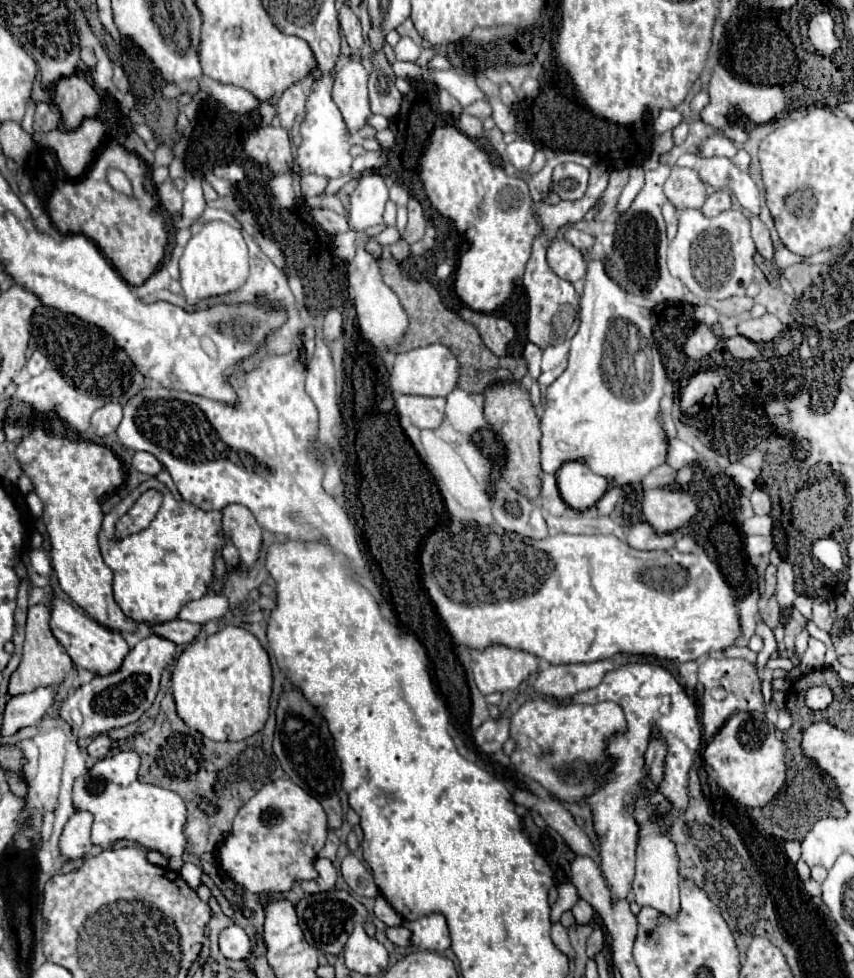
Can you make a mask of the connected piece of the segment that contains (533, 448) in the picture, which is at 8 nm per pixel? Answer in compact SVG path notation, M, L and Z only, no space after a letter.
M505 381L505 385L491 385L483 393L485 397L485 419L489 425L501 435L509 455L507 455L507 465L503 471L503 479L515 487L519 493L523 493L529 499L539 497L539 439L541 439L541 429L539 429L539 417L535 413L535 407L531 403L529 391L519 383L519 381Z

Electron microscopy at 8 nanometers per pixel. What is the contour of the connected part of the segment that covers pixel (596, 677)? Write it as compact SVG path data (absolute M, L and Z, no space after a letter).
M609 659L591 661L591 663L549 665L545 671L539 673L533 687L539 695L565 699L585 689L593 689L593 685L599 685L605 673L609 673L609 669L615 669L615 665Z

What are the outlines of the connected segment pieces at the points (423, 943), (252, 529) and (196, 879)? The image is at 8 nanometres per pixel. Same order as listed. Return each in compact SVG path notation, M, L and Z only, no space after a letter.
M431 913L431 915L415 919L415 921L403 921L403 925L413 931L411 941L415 947L441 953L441 951L449 949L449 945L451 945L445 917L439 913Z
M227 505L223 511L223 531L231 537L239 551L241 563L251 567L259 555L261 547L261 527L257 525L253 513L245 505Z
M185 863L179 873L181 873L181 877L187 881L187 885L189 885L191 889L197 889L197 887L201 885L201 875L203 875L203 871L201 871L197 865Z

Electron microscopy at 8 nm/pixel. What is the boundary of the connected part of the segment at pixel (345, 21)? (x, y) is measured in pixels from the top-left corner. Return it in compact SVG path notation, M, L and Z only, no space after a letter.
M343 5L341 11L339 11L339 21L341 21L341 31L343 31L349 47L351 49L361 49L365 39L363 39L359 17L347 5Z

